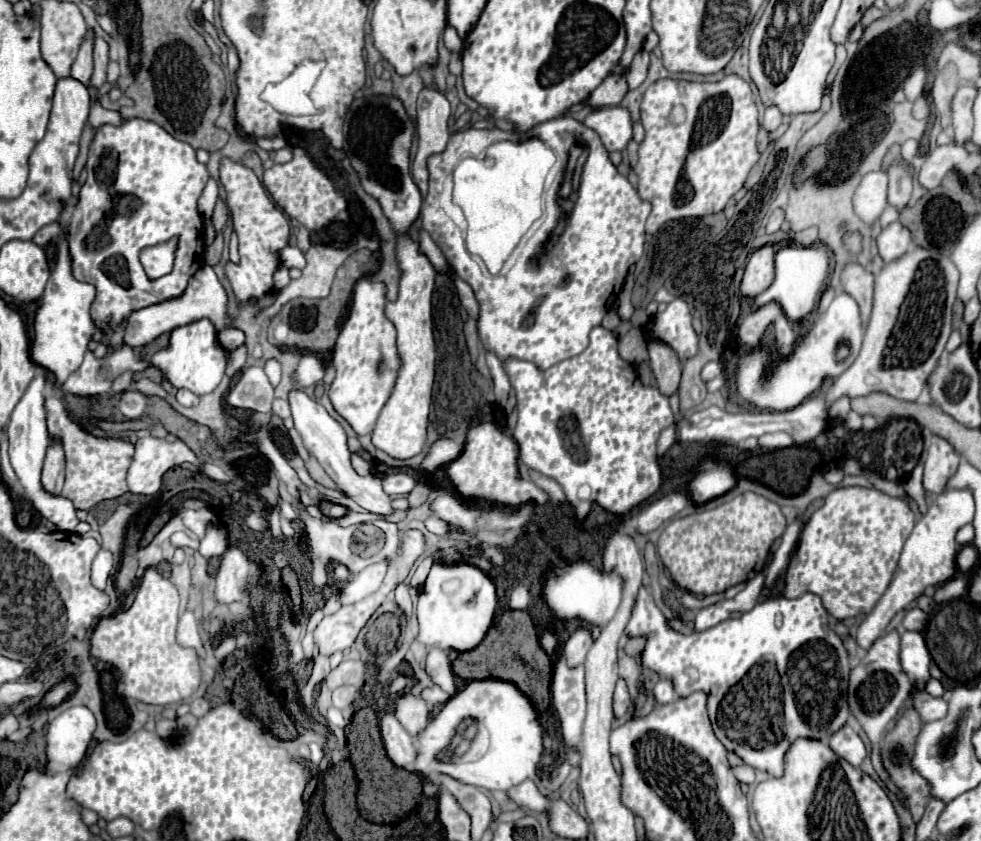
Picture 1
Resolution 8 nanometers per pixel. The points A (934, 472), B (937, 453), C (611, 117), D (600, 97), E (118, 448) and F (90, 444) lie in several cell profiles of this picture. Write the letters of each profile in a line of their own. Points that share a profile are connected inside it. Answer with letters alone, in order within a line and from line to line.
A B
C
D
E F

